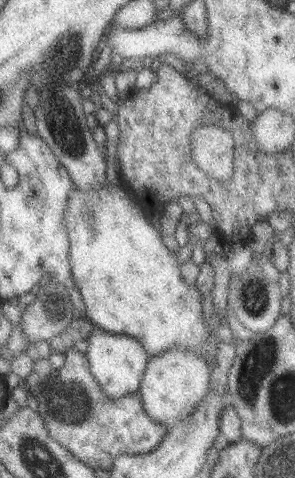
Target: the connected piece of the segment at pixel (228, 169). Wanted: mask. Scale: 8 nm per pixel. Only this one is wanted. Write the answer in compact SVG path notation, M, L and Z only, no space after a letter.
M213 125L198 126L189 137L189 154L196 168L220 183L232 175L233 137Z

